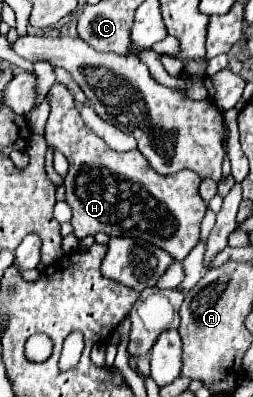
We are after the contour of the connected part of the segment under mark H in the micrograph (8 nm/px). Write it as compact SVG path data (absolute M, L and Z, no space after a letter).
M55 82L49 88L51 114L45 126L45 140L51 148L65 154L69 172L65 176L67 204L73 210L73 234L77 238L105 232L109 236L141 238L163 248L175 260L183 260L199 242L205 202L199 196L199 174L181 170L177 174L157 174L139 150L115 152L95 132L91 132L71 92Z

